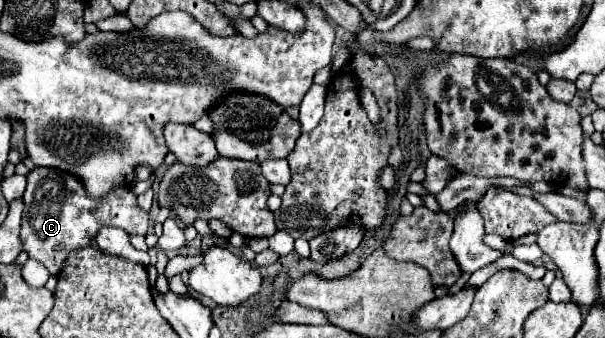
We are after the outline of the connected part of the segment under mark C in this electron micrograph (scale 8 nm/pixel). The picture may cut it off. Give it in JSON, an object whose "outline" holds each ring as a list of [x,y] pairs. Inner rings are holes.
{"outline":[[[36,167],[28,173],[28,187],[24,193],[22,233],[20,233],[22,251],[26,251],[30,259],[42,263],[50,271],[50,275],[58,275],[66,255],[72,249],[80,249],[80,247],[88,245],[88,241],[92,237],[96,237],[100,227],[106,227],[106,225],[120,227],[130,235],[146,235],[148,213],[138,207],[136,195],[130,193],[130,189],[114,189],[112,193],[108,193],[108,197],[104,197],[104,201],[92,201],[84,193],[84,185],[80,185],[80,181],[76,181],[76,177],[72,177],[70,173],[60,173],[58,169],[44,169],[44,167]]]}

